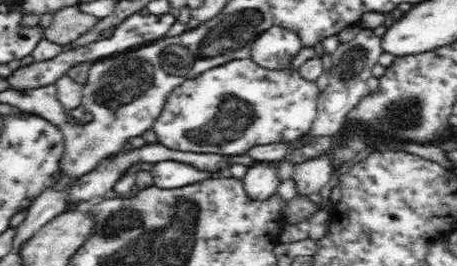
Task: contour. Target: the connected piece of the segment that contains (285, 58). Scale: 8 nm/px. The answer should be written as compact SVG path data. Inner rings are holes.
M274 25L252 42L250 59L268 70L294 69L293 60L303 48L297 34Z

